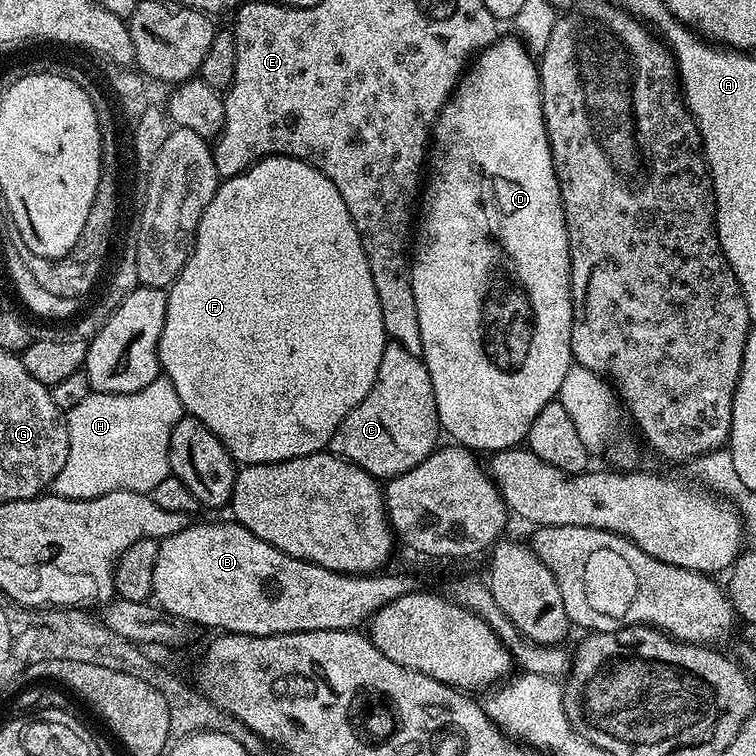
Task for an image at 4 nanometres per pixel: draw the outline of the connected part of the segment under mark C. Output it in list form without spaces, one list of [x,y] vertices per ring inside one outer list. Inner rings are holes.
[[[389,342],[382,350],[378,378],[370,394],[342,418],[338,430],[328,439],[328,448],[332,455],[349,460],[377,480],[387,482],[393,476],[406,474],[406,470],[414,470],[418,462],[426,462],[441,443],[440,436],[434,386],[423,359],[410,354],[406,346]]]

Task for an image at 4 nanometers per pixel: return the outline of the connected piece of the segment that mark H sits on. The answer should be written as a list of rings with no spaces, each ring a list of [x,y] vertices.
[[[163,374],[154,378],[150,386],[130,394],[92,391],[79,406],[74,406],[74,410],[66,413],[70,433],[66,466],[62,466],[58,478],[54,478],[51,491],[62,498],[75,500],[98,498],[118,490],[151,494],[154,486],[158,486],[158,482],[170,474],[170,433],[185,415],[178,390],[174,390],[174,382],[170,382],[170,378]]]

